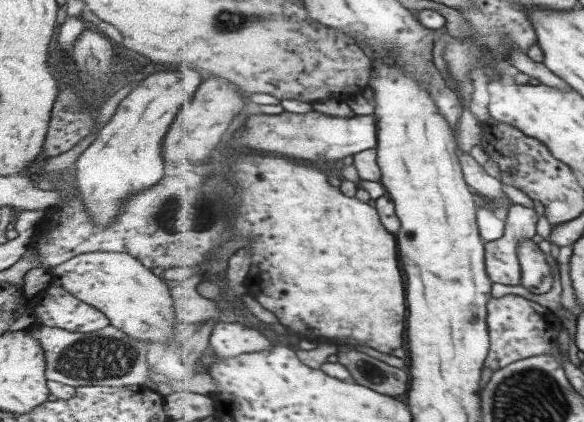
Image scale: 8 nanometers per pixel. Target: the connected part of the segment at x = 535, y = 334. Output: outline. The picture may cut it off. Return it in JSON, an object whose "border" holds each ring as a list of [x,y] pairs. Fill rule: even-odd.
{"border":[[[514,294],[493,298],[488,303],[488,326],[491,334],[491,352],[488,355],[486,368],[500,370],[514,362],[543,354],[554,353],[562,362],[562,350],[558,344],[558,332],[564,322],[552,311],[540,306],[534,300]]]}

